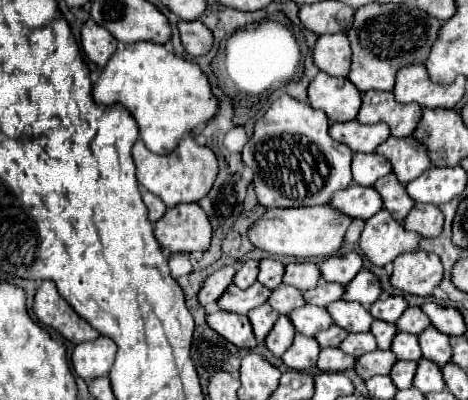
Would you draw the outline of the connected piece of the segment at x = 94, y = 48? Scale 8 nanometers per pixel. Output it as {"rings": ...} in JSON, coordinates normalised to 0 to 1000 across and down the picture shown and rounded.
{"rings":[[[190,48],[173,73],[173,118],[199,158],[220,168],[233,153],[233,138],[241,138],[241,128],[250,123],[250,103],[241,98],[241,88],[233,88],[233,78]]]}

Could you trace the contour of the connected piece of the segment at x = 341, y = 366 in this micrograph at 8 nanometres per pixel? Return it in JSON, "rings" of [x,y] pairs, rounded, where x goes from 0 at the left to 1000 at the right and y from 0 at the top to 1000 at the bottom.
{"rings":[[[699,868],[699,873],[686,873],[682,883],[677,923],[682,928],[737,928],[746,923],[737,913],[754,918],[754,908],[759,908],[759,893],[733,883],[724,868]]]}

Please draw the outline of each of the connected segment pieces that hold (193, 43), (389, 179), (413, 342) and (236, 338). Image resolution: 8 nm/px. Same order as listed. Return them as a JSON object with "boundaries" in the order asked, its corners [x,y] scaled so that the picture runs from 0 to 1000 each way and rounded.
{"boundaries":[[[[382,53],[378,63],[387,113],[412,143],[438,138],[455,113],[455,83],[429,53]]],[[[840,433],[806,448],[806,458],[797,458],[797,468],[814,488],[814,498],[823,498],[823,523],[848,553],[861,553],[870,543],[870,533],[878,528],[878,518],[887,513],[887,503],[870,488],[865,468],[844,448]]],[[[848,833],[835,863],[835,878],[844,883],[844,893],[870,898],[870,903],[891,903],[900,898],[900,873],[895,873],[895,853],[891,838],[874,838],[874,833]]],[[[459,773],[442,788],[442,813],[455,828],[464,828],[476,848],[506,863],[511,873],[549,868],[549,848],[541,848],[541,828],[536,828],[532,798],[524,788],[502,788],[502,783]]]]}

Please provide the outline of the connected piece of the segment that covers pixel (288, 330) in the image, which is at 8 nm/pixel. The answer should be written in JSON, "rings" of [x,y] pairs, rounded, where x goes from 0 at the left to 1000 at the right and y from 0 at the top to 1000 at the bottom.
{"rings":[[[600,788],[592,798],[588,818],[575,828],[575,838],[566,848],[566,868],[588,893],[600,893],[618,873],[618,858],[626,858],[626,843],[630,843],[630,818],[618,808],[618,793]]]}

